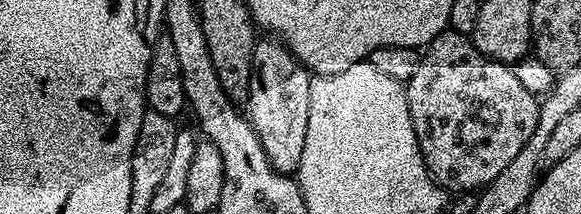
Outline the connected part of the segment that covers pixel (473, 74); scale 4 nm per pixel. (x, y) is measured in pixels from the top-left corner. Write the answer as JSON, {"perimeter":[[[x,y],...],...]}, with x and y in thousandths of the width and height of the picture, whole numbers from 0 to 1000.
{"perimeter":[[[778,136],[750,164],[730,224],[719,318],[697,388],[697,449],[728,752],[745,841],[773,902],[814,902],[824,864],[859,827],[859,808],[880,771],[893,696],[907,678],[914,621],[921,621],[931,505],[926,449],[916,444],[900,402],[900,379],[893,379],[888,327],[878,299],[861,294],[824,248],[809,168],[792,164]]]}

